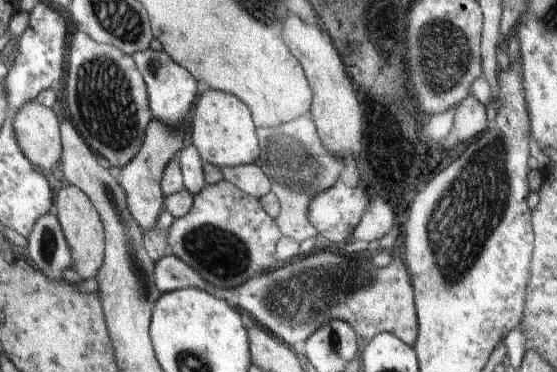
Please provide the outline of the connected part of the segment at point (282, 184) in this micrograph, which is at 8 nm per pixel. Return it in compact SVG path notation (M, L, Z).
M311 112L279 127L259 128L259 138L263 145L261 166L272 180L272 191L282 205L282 212L277 218L279 229L285 237L291 237L301 244L307 239L320 239L322 234L309 217L311 201L339 179L337 173L342 170L344 159L335 159L323 147L321 133Z

